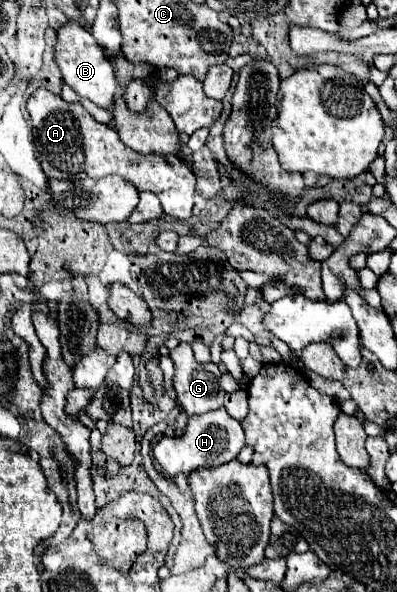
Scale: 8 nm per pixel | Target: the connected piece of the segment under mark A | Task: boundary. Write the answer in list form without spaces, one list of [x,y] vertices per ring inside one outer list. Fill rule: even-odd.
[[[37,89],[29,101],[27,111],[35,127],[35,147],[39,153],[41,167],[49,179],[77,181],[79,171],[91,179],[105,175],[121,175],[131,181],[139,191],[151,191],[159,197],[161,207],[175,219],[189,219],[193,211],[195,195],[195,173],[189,163],[181,157],[141,157],[133,149],[121,143],[117,131],[109,125],[97,123],[81,103],[67,103],[61,95],[47,89]],[[83,153],[83,163],[79,163]]]

